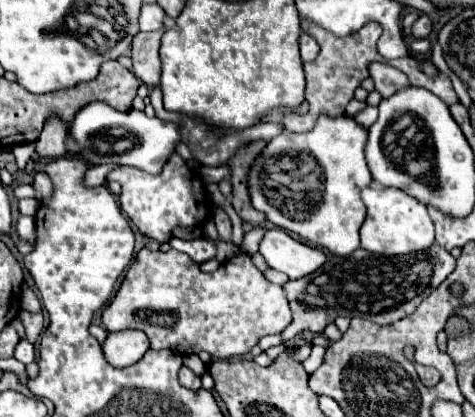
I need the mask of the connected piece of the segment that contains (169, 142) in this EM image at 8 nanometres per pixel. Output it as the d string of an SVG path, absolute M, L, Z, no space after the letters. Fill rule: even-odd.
M91 102L75 116L73 128L69 132L83 150L79 154L83 160L91 164L123 164L135 166L149 174L159 174L165 162L175 152L175 146L181 142L181 132L177 122L165 122L161 118L149 118L145 112L139 110L111 110L105 102Z

